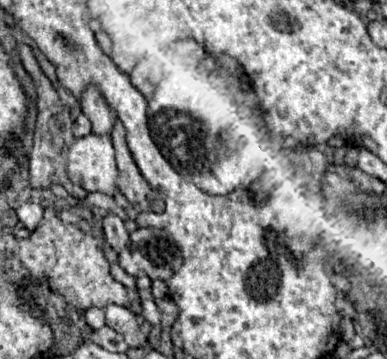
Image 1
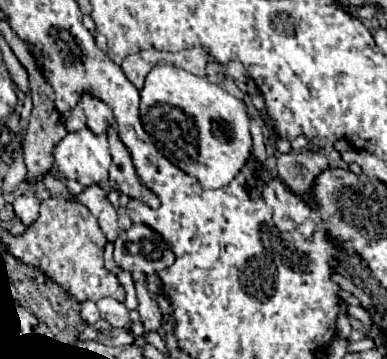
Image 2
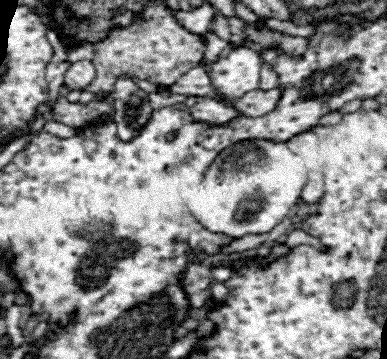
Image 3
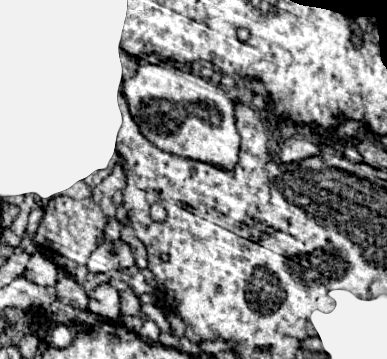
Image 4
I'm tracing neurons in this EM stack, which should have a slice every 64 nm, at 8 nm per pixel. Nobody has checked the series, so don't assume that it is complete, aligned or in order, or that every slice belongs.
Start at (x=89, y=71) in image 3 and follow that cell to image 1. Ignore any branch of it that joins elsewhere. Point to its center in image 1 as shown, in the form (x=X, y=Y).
(x=123, y=320)

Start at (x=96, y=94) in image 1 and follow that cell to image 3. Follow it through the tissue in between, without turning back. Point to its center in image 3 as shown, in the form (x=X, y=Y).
(x=257, y=102)

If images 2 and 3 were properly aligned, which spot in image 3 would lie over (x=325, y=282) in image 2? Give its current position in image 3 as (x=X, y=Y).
(x=72, y=286)

